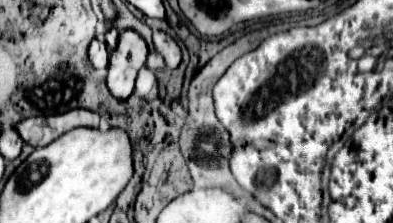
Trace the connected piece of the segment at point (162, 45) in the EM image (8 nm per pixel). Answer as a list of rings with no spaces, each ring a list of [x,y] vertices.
[[[155,31],[153,33],[153,45],[163,55],[163,59],[165,59],[169,69],[175,69],[181,63],[181,47],[165,31]]]

